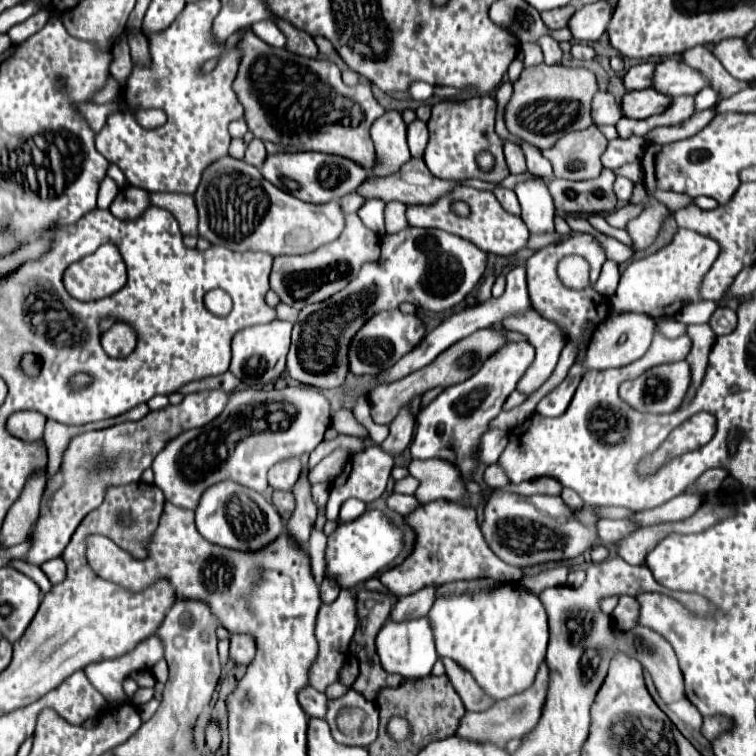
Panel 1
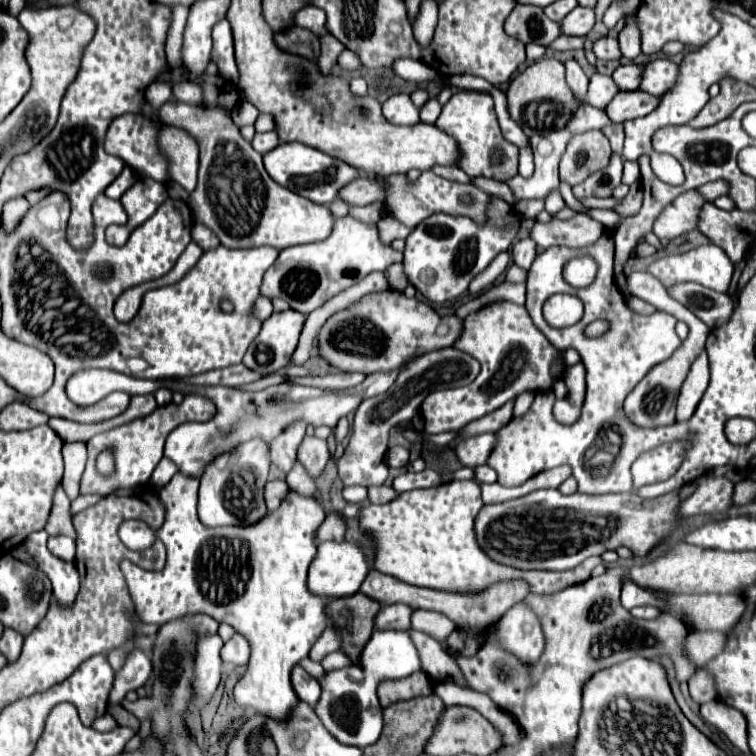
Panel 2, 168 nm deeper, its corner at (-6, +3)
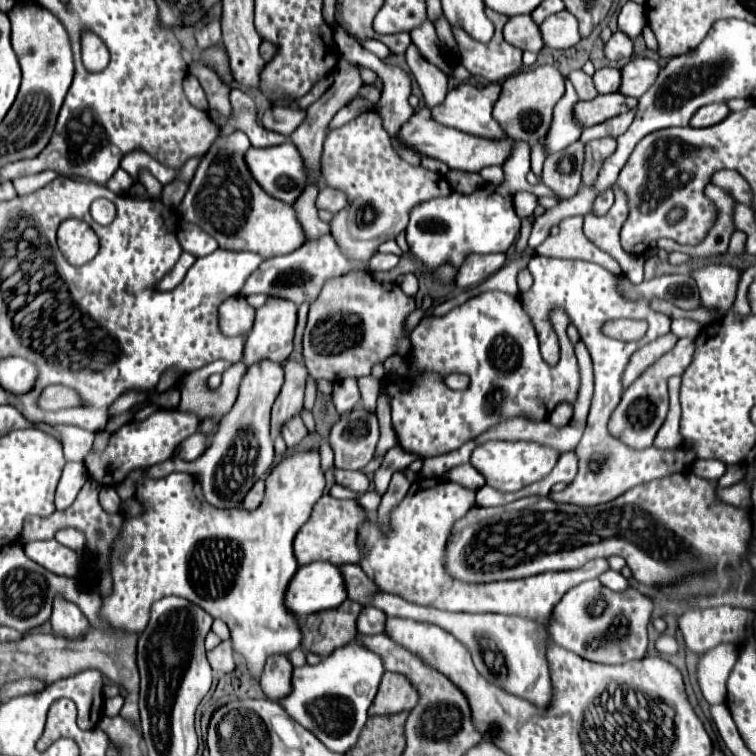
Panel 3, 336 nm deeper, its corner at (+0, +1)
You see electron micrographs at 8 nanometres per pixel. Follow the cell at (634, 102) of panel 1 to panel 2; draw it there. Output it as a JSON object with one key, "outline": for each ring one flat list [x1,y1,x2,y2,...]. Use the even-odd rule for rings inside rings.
{"outline":[[641,89,619,91,619,95,615,95,615,99,613,99,613,103,607,105,607,115,613,119,613,123,623,123,629,119,649,115,651,111,655,111,657,105,659,105,659,97,649,95]]}

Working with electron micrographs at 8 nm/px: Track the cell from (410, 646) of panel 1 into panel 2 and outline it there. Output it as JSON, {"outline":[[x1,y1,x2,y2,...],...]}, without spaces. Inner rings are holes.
{"outline":[[375,631,363,649,363,667,345,667,339,671,331,671,321,679,323,695,315,705,315,713,323,721,323,725,335,735,335,739,345,745,367,747,373,745,383,729,383,707,375,705,375,691,379,681,383,679,401,679,411,673,423,671,417,647,411,639,409,631]]}

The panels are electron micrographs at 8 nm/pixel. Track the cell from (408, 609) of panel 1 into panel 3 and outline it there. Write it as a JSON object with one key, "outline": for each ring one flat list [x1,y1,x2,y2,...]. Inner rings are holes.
{"outline":[[363,607,361,609,361,615,357,617,357,631,361,635,377,635,377,633,383,633,385,619,387,619,387,615,383,611,373,609,373,607]]}

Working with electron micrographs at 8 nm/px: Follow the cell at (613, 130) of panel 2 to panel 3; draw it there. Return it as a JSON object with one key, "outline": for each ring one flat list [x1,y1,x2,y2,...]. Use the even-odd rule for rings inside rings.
{"outline":[[631,109,631,111,627,111,627,113,621,113,621,115,617,115,617,117,611,117,609,121,603,121,603,123,599,123,599,125,587,127,587,129,583,129,579,141,581,141,581,143,587,143,587,141,599,139,599,137,615,137,615,139,617,139,621,133,627,131,627,127,631,125,633,117,635,117,635,111]]}

